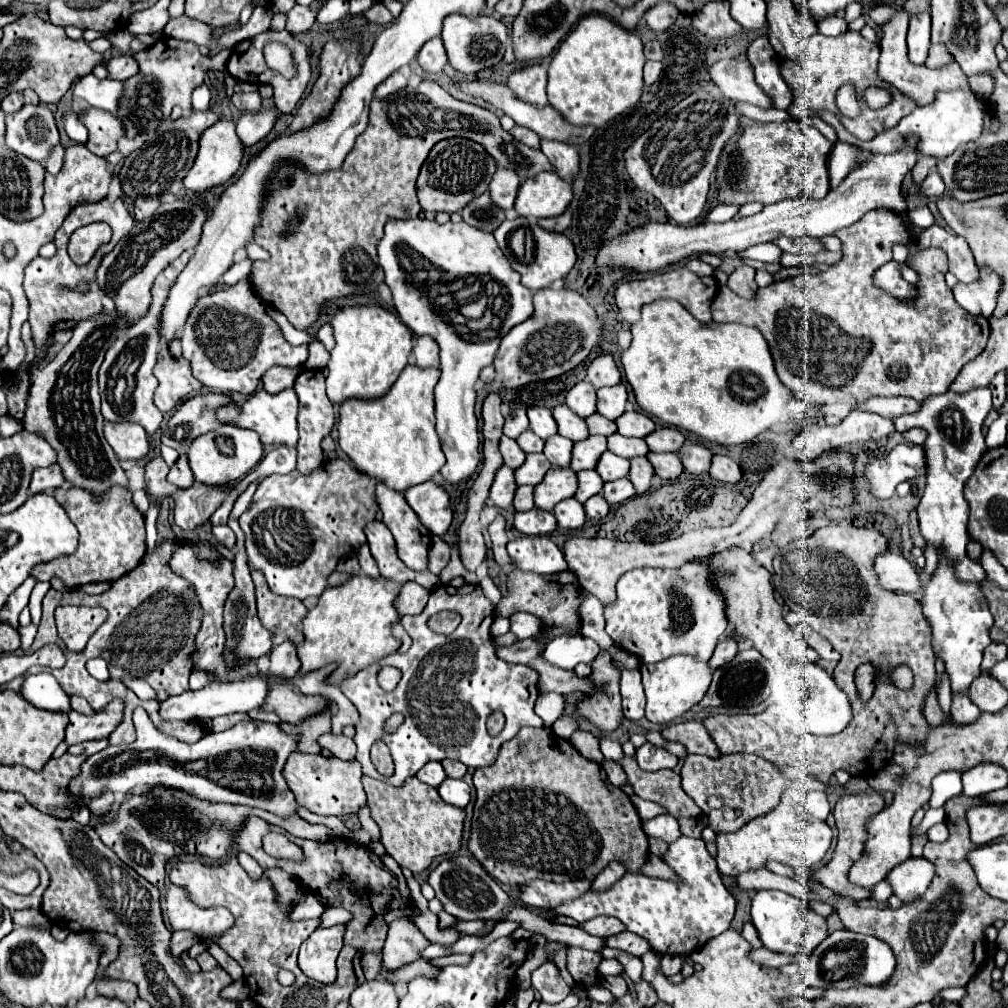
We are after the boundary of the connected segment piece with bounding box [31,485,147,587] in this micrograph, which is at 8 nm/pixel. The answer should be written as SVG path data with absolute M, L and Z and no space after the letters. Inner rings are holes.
M113 485L99 501L79 487L59 487L53 495L79 529L79 547L71 557L57 557L47 565L35 565L35 569L31 569L31 577L37 581L49 581L55 575L61 577L69 587L77 587L95 581L115 581L141 563L147 551L145 517L133 505L129 487Z

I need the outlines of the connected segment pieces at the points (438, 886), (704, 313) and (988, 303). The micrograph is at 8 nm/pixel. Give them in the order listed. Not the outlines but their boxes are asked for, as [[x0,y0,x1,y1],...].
[[427,857,509,921],[615,267,717,323],[953,267,1001,317]]

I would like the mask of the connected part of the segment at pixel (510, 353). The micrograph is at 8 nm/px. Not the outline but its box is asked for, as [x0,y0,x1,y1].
[495,289,599,389]

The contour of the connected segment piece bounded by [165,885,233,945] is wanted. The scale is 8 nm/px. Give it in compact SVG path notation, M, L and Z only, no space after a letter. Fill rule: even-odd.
M177 885L167 887L165 899L167 899L167 919L171 923L171 929L193 931L207 945L211 945L211 939L203 939L205 935L215 937L233 925L233 917L225 907L201 909L193 905L187 893L183 893L183 889Z

